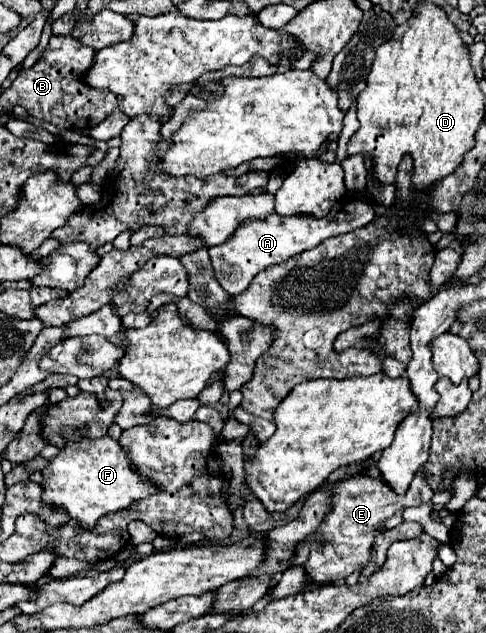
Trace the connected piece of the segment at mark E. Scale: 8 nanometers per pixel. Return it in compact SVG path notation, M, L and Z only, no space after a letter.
M419 468L415 474L409 490L403 496L397 496L397 492L379 476L353 476L347 478L343 484L333 490L333 510L323 518L319 532L325 536L327 544L323 550L317 550L317 546L311 546L309 560L305 562L307 576L315 584L327 584L347 578L353 572L359 572L371 562L371 548L375 538L383 532L383 522L387 522L393 514L411 508L427 504L433 498L433 490L427 484L425 468Z

